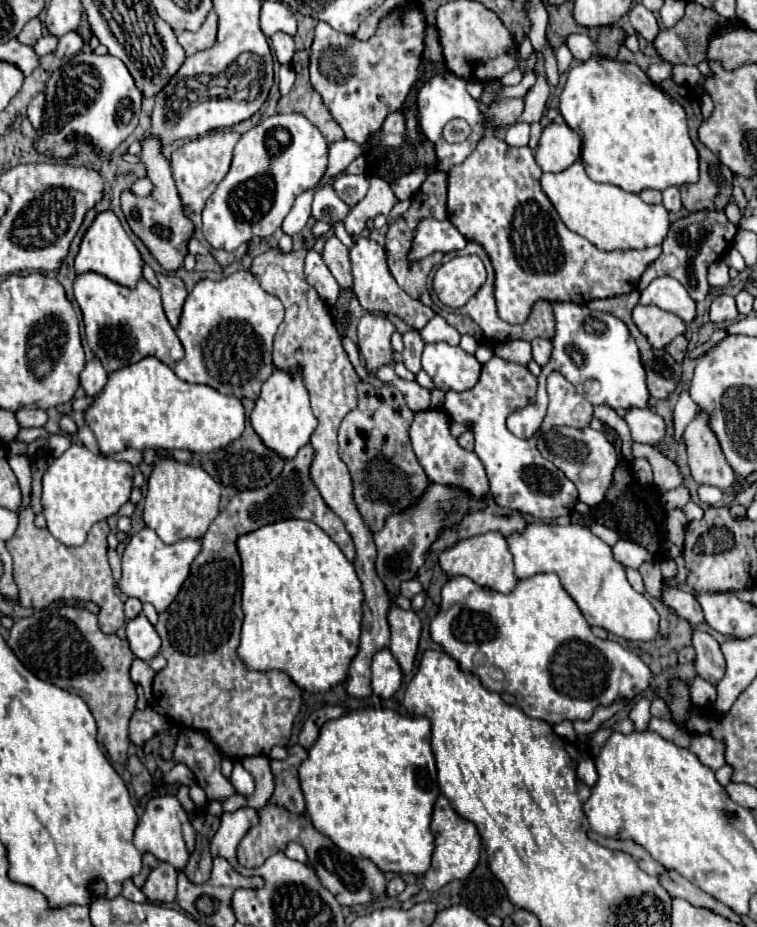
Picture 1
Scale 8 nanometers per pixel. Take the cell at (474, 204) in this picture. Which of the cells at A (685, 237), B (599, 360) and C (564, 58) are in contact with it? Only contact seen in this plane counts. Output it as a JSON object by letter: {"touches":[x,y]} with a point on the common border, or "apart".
{"A":{"touches":[648,266]},"B":{"touches":[569,302]},"C":"apart"}

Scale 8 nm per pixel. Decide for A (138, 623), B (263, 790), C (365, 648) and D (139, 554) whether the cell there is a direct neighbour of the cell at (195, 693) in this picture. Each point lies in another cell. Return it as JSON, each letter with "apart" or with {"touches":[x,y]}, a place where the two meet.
{"A":{"touches":[159,638]},"B":{"touches":[254,756]},"C":{"touches":[329,506]},"D":{"touches":[186,578]}}

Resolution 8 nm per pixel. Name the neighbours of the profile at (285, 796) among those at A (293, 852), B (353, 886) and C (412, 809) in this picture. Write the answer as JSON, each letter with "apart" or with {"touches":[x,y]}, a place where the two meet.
{"A":"apart","B":{"touches":[286,808]},"C":{"touches":[298,772]}}

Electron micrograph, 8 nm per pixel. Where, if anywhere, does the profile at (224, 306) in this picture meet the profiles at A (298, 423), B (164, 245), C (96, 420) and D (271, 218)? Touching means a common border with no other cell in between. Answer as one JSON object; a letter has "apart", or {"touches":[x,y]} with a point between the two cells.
{"A":{"touches":[263,382]},"B":"apart","C":{"touches":[203,384]},"D":"apart"}

